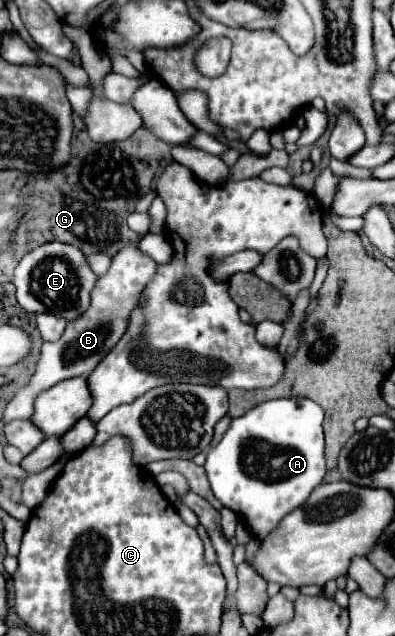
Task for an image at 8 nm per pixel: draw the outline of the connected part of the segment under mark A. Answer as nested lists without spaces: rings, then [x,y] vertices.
[[[280,398],[258,404],[244,416],[234,418],[230,428],[218,446],[208,452],[204,470],[212,486],[214,496],[230,510],[234,510],[250,528],[254,538],[264,540],[280,520],[302,506],[310,492],[324,480],[324,432],[322,432],[324,410],[308,398]]]

